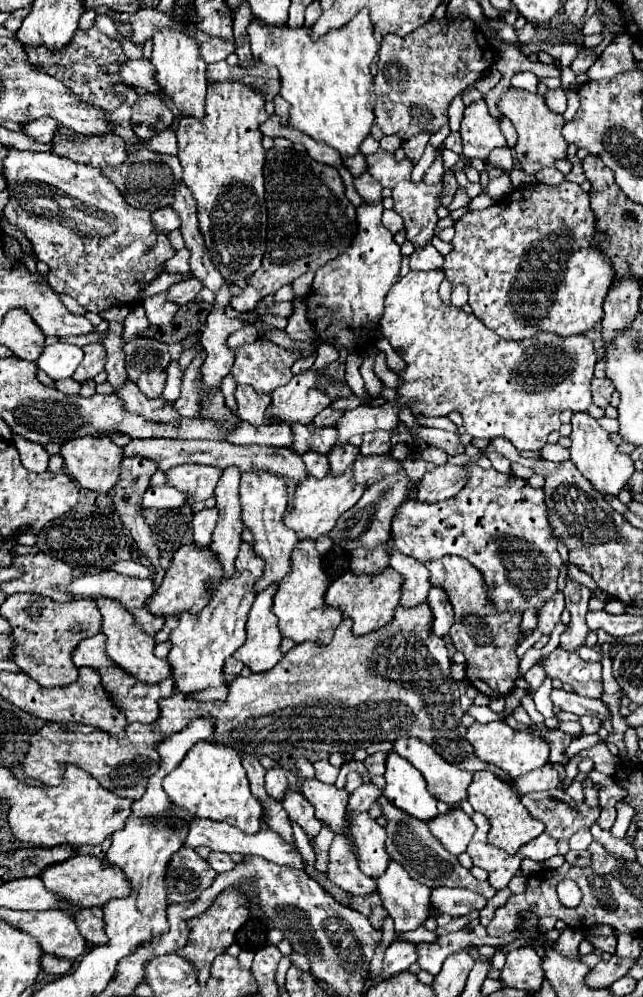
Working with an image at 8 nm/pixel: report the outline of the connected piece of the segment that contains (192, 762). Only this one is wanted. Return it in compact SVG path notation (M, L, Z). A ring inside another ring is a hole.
M210 742L194 744L178 768L164 778L164 790L174 806L184 808L200 818L228 822L246 834L256 834L262 828L262 806L250 794L240 756L226 746Z

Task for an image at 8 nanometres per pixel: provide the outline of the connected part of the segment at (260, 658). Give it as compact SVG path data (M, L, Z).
M274 586L260 592L246 622L246 642L234 652L234 658L244 662L252 672L266 672L282 660L280 652L280 632L278 618L272 612L272 598L276 594Z

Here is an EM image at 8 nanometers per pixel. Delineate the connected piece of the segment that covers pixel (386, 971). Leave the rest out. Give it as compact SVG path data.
M394 940L384 952L382 976L390 978L392 974L404 972L414 962L416 962L416 948L414 948L414 944L412 942L404 942L404 940Z

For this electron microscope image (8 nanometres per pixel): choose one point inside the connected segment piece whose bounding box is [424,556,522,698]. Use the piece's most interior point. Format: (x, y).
(488, 639)

